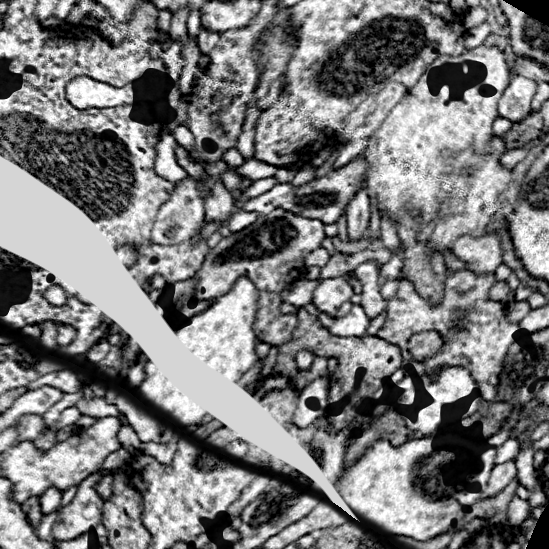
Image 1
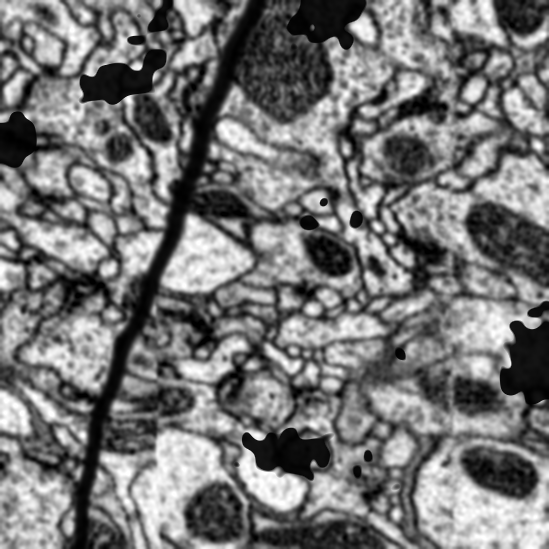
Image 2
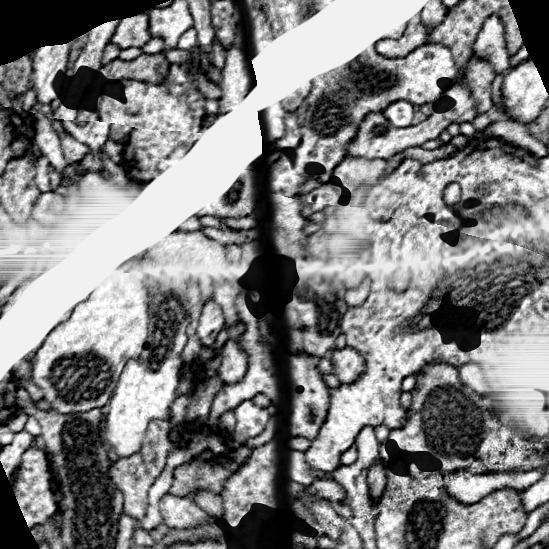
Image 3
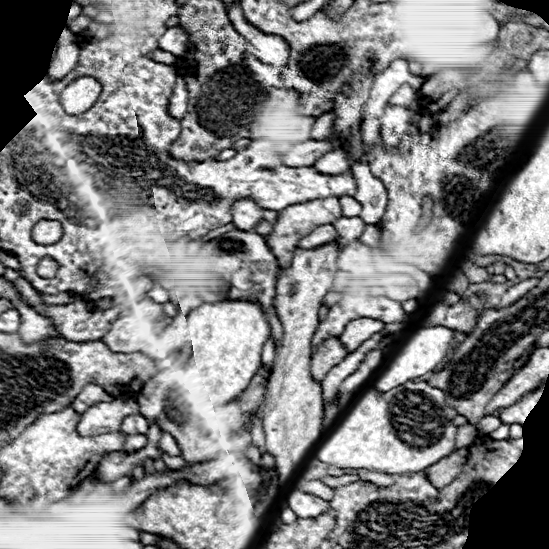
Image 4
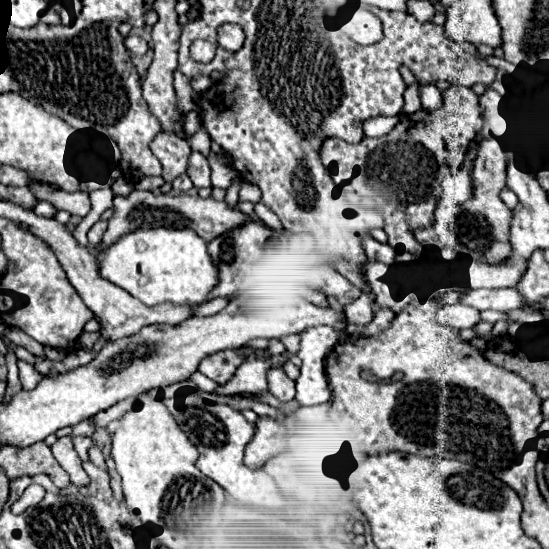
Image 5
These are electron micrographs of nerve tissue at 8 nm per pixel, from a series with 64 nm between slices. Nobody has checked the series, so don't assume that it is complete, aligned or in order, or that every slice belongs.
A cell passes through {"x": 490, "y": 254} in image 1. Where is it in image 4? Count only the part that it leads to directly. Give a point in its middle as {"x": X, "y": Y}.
{"x": 476, "y": 274}

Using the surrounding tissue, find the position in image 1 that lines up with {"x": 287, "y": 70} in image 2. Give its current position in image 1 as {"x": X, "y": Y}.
{"x": 101, "y": 175}

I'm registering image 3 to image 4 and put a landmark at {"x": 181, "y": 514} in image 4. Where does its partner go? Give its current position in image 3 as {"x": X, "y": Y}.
{"x": 166, "y": 93}

